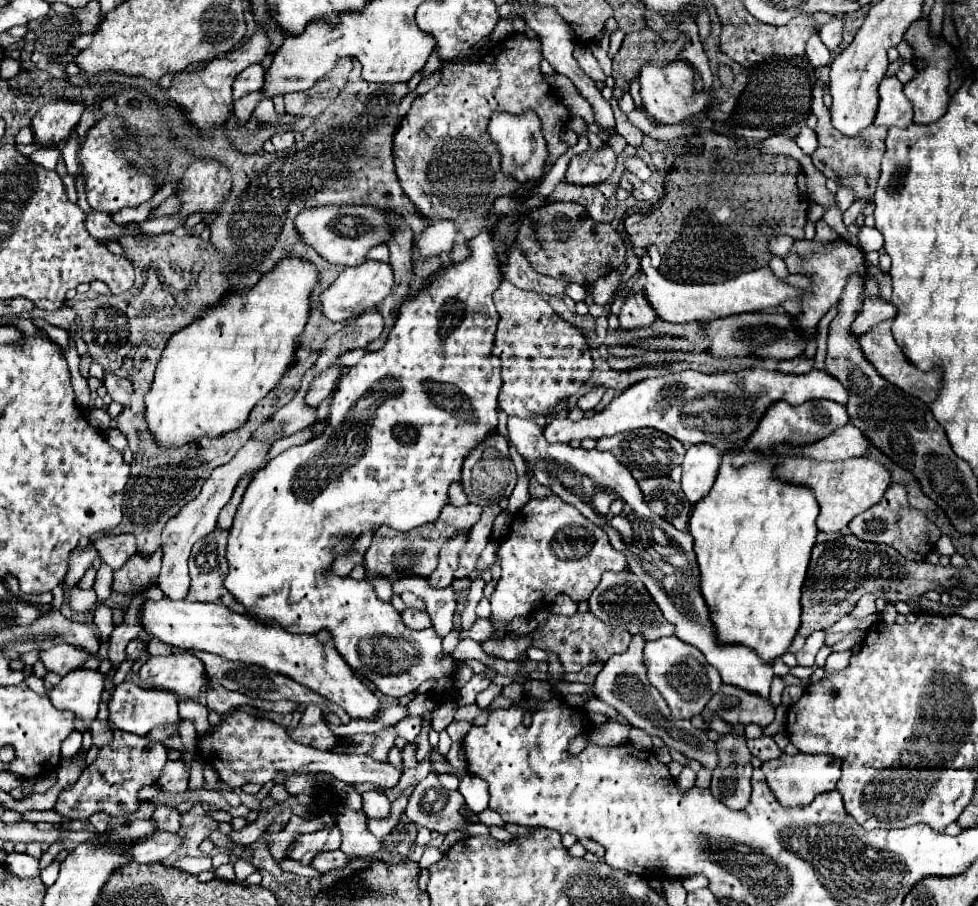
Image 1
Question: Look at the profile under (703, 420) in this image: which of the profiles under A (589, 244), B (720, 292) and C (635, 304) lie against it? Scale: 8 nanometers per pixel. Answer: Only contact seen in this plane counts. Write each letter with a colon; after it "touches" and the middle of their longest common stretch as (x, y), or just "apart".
A: apart
B: apart
C: apart

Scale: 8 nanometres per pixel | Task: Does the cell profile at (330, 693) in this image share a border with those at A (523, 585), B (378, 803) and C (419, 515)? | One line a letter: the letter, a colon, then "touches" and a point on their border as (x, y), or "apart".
A: apart
B: apart
C: touches (280, 626)

